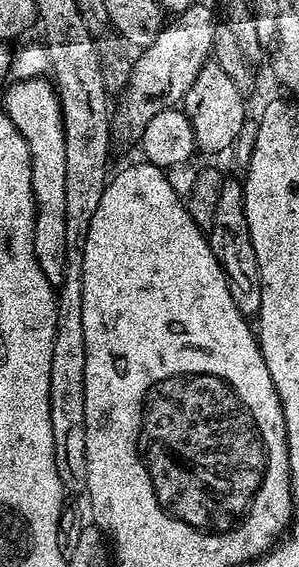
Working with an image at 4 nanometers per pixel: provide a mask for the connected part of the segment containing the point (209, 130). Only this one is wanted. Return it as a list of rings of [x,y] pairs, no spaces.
[[[213,59],[202,66],[200,75],[196,75],[196,83],[188,87],[186,97],[180,103],[188,123],[192,123],[194,144],[206,153],[222,153],[234,145],[234,140],[242,133],[246,125],[246,105],[244,94],[236,87],[236,83],[228,77],[227,72]]]

